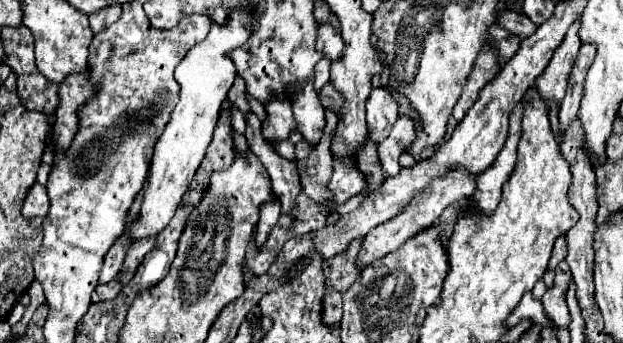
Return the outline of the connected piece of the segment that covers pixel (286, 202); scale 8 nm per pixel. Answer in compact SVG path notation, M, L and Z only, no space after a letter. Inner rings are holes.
M255 114L247 116L247 142L251 152L261 160L261 164L267 168L267 174L271 178L271 186L275 196L281 200L283 212L289 212L295 206L295 198L301 192L299 182L299 170L293 160L281 158L271 144L265 142L261 134L261 122Z

